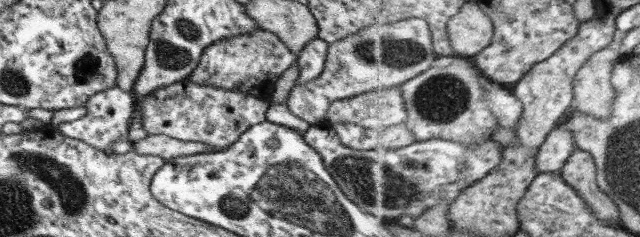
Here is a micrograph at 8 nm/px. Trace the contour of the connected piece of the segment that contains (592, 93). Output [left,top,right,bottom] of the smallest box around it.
[573,47,621,119]

